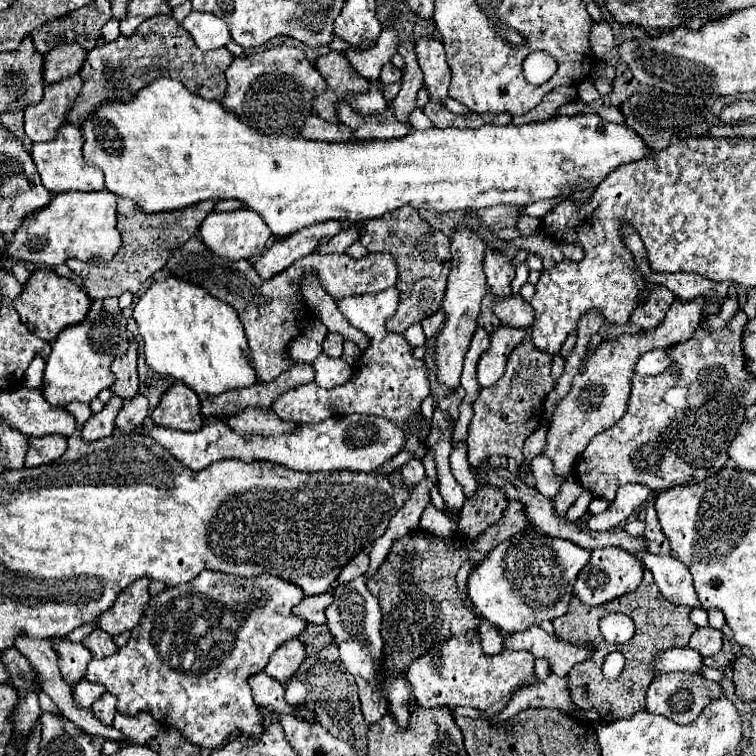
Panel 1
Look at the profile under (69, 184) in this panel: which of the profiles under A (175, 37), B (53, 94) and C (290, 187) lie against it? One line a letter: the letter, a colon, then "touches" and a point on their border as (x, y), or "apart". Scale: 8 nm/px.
A: touches (72, 124)
B: touches (54, 138)
C: touches (88, 162)

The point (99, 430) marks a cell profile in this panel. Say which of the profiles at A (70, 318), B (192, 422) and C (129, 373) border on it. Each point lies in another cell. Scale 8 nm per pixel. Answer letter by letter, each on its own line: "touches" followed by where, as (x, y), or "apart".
A: apart
B: apart
C: touches (119, 396)

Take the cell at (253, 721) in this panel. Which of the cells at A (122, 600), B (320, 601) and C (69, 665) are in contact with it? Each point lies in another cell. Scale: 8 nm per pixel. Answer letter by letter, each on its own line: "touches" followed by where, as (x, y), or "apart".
A: touches (141, 615)
B: touches (296, 614)
C: touches (86, 668)

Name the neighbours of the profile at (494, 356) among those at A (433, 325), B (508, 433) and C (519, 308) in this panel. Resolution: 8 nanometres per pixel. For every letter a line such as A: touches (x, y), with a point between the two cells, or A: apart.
A: apart
B: touches (505, 365)
C: touches (516, 326)

